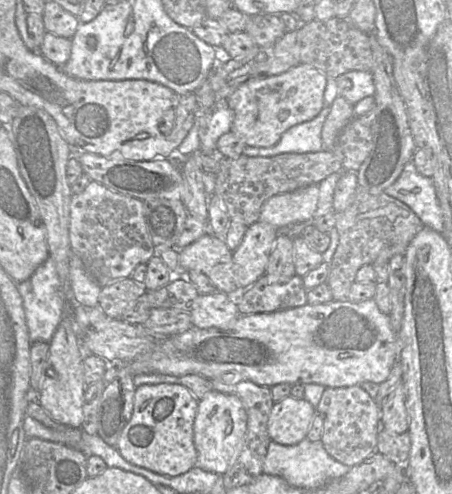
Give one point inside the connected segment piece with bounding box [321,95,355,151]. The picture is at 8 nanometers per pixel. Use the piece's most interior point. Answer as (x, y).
(341, 112)

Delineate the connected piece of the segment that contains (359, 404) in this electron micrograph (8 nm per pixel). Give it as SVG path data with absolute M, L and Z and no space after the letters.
M360 386L326 388L316 413L323 418L321 442L334 460L351 468L377 451L378 433L381 429L380 406Z

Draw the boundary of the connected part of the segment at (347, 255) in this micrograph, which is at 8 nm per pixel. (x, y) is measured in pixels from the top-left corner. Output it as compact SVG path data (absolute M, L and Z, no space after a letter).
M358 190L354 201L342 212L335 213L335 228L339 243L330 262L327 284L333 300L347 300L355 276L363 265L376 260L390 260L396 254L404 255L414 236L424 226L413 210L400 200L385 193L370 194Z

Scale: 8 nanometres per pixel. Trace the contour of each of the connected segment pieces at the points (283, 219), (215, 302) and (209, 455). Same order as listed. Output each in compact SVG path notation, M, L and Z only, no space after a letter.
M311 184L292 192L276 194L265 201L259 221L276 228L299 221L311 221L317 208L319 186Z
M215 291L200 294L193 302L190 315L192 324L199 329L227 325L240 316L236 295Z
M213 389L199 400L193 429L196 467L224 475L242 450L247 431L247 413L238 396Z

